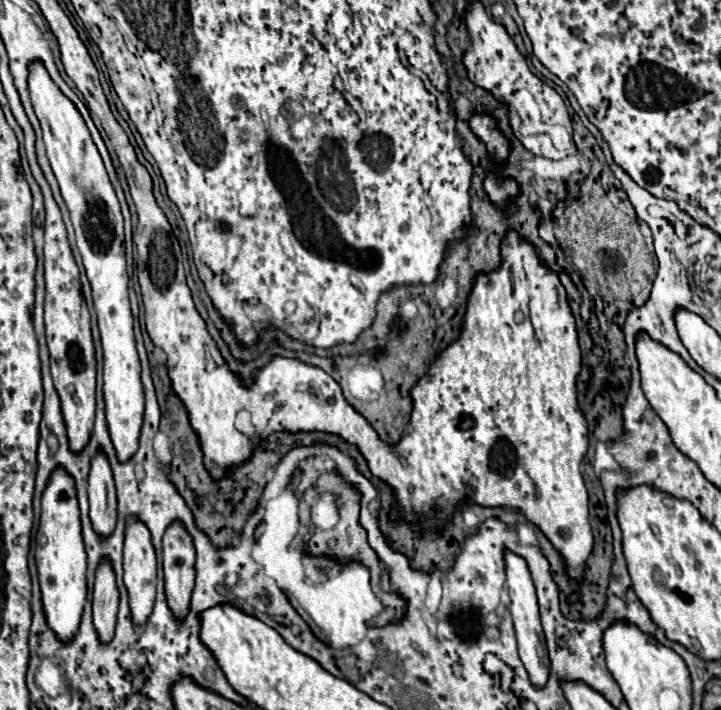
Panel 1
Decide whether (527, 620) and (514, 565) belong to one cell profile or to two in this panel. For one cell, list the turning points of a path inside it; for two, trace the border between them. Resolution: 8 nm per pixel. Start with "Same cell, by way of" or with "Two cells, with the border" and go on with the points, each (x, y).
Same cell, by way of (530, 619)

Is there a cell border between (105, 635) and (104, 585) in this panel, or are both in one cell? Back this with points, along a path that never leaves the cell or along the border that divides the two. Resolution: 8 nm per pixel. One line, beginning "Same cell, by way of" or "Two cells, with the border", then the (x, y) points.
Same cell, by way of (106, 609)

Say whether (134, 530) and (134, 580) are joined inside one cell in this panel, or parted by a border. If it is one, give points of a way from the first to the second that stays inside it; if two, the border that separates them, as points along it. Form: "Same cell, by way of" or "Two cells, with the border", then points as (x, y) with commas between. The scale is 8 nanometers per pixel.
Same cell, by way of (136, 555)

